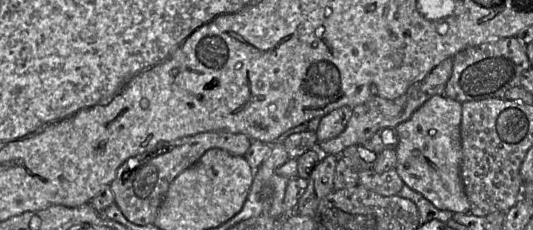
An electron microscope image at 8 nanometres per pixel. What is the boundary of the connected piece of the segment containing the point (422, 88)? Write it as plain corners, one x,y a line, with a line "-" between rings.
447,58
432,69
424,78
409,86
407,91
396,99
374,96
368,101
353,108
345,130
337,137
318,143
316,148
323,155
340,156
349,146
369,141
381,129
395,128
407,121
427,100
434,95
444,95
446,84
453,72
453,59

